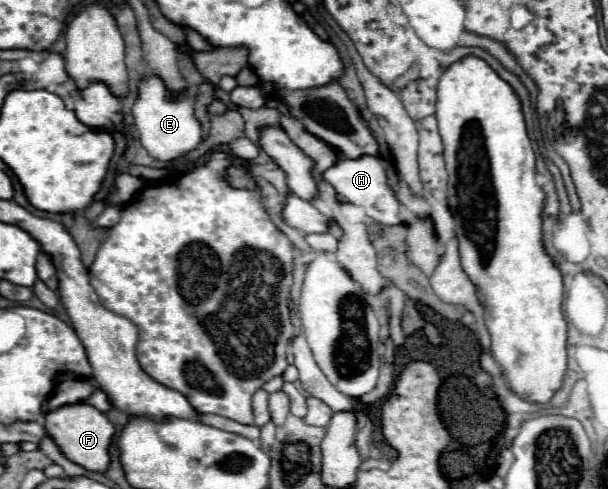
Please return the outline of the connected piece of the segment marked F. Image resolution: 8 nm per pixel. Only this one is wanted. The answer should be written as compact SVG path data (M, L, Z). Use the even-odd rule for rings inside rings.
M85 402L73 404L73 406L61 406L45 416L45 428L47 428L47 434L61 448L61 452L75 464L91 472L105 472L109 468L109 462L111 462L109 446L115 434L115 426L95 406Z

